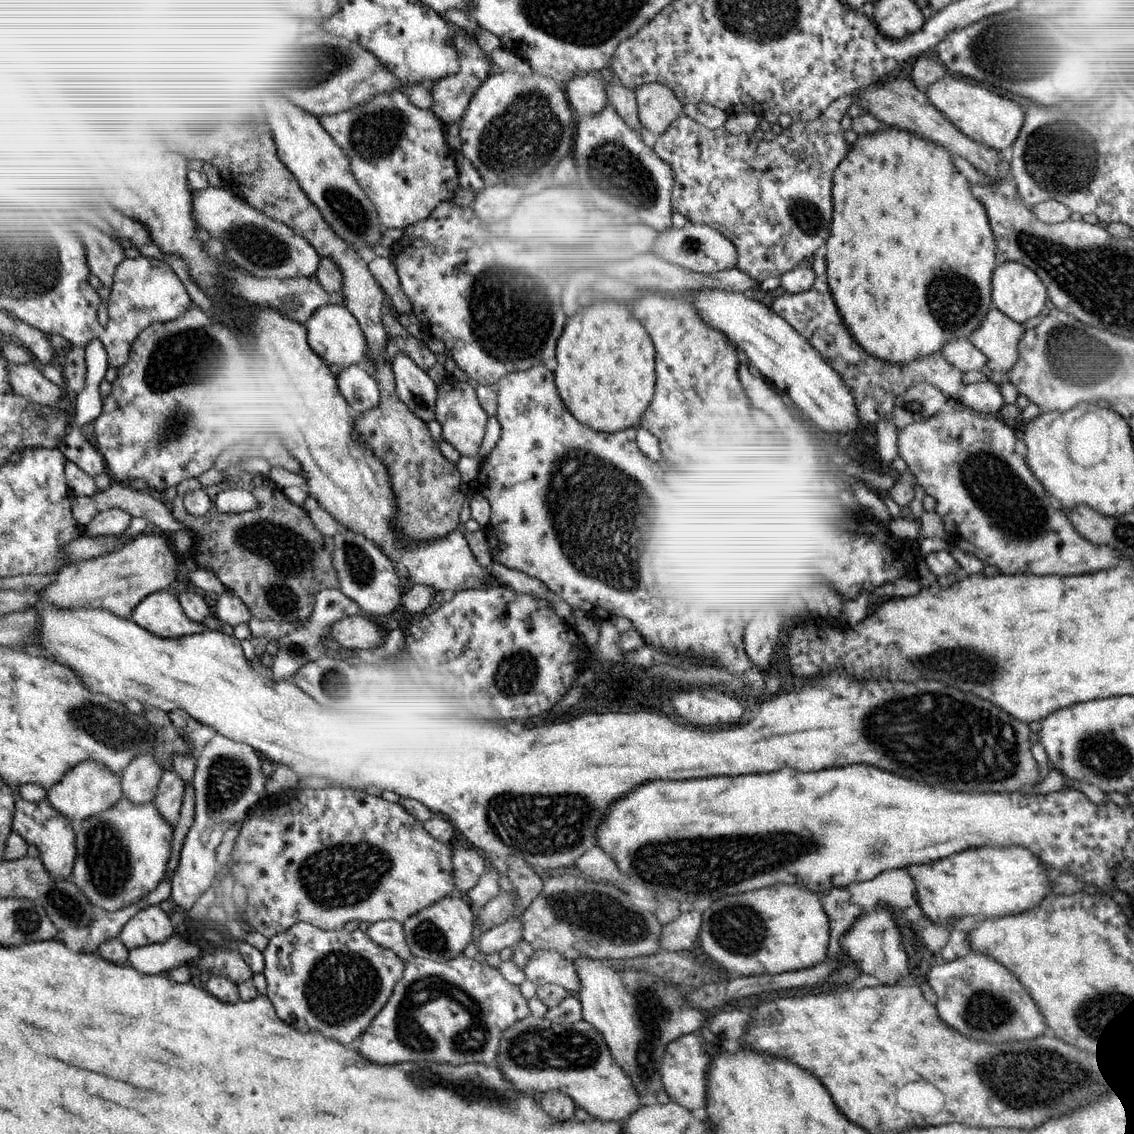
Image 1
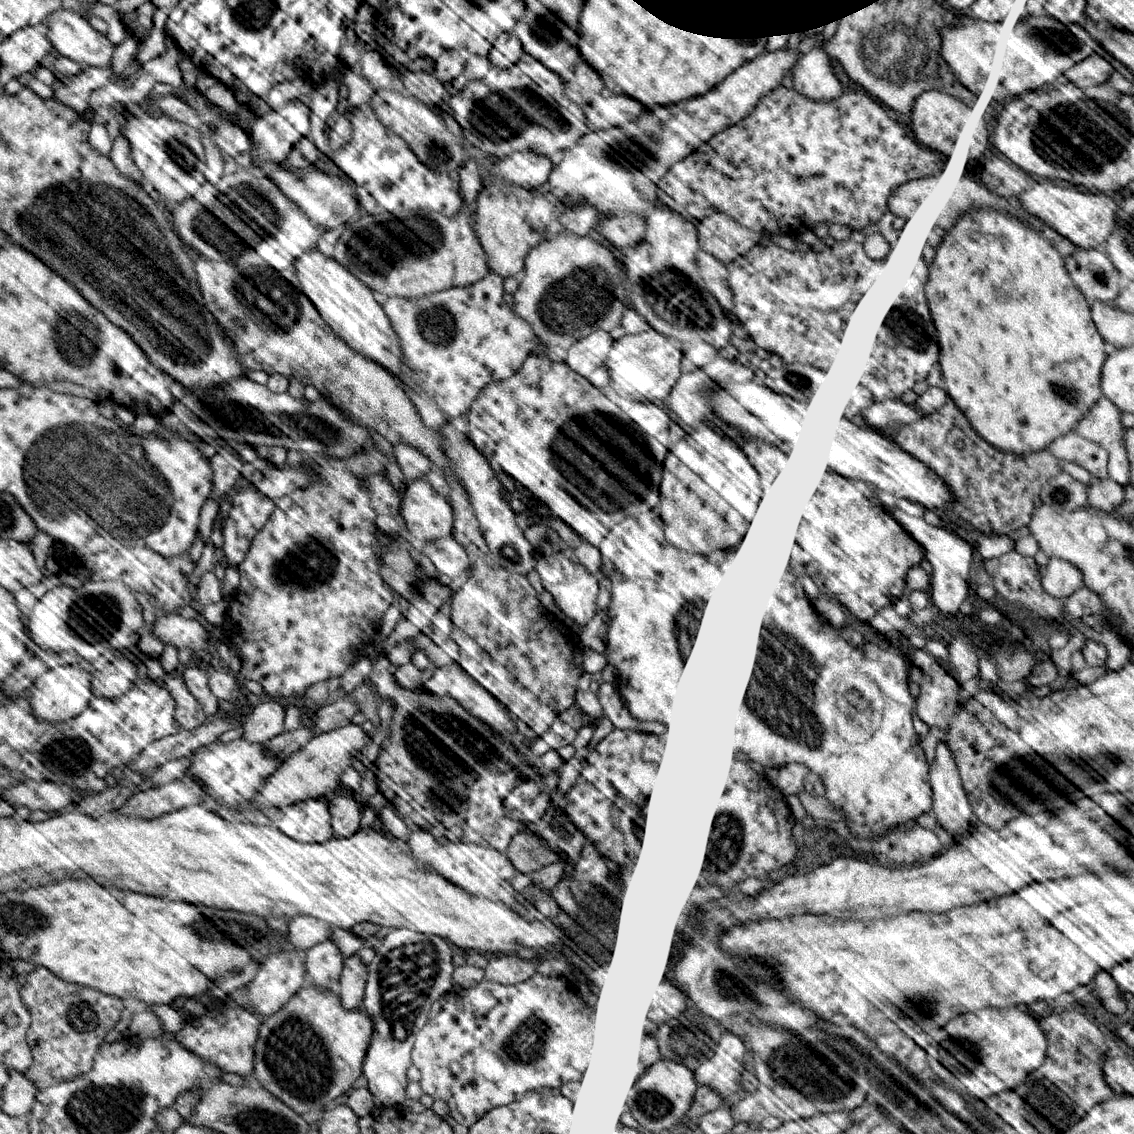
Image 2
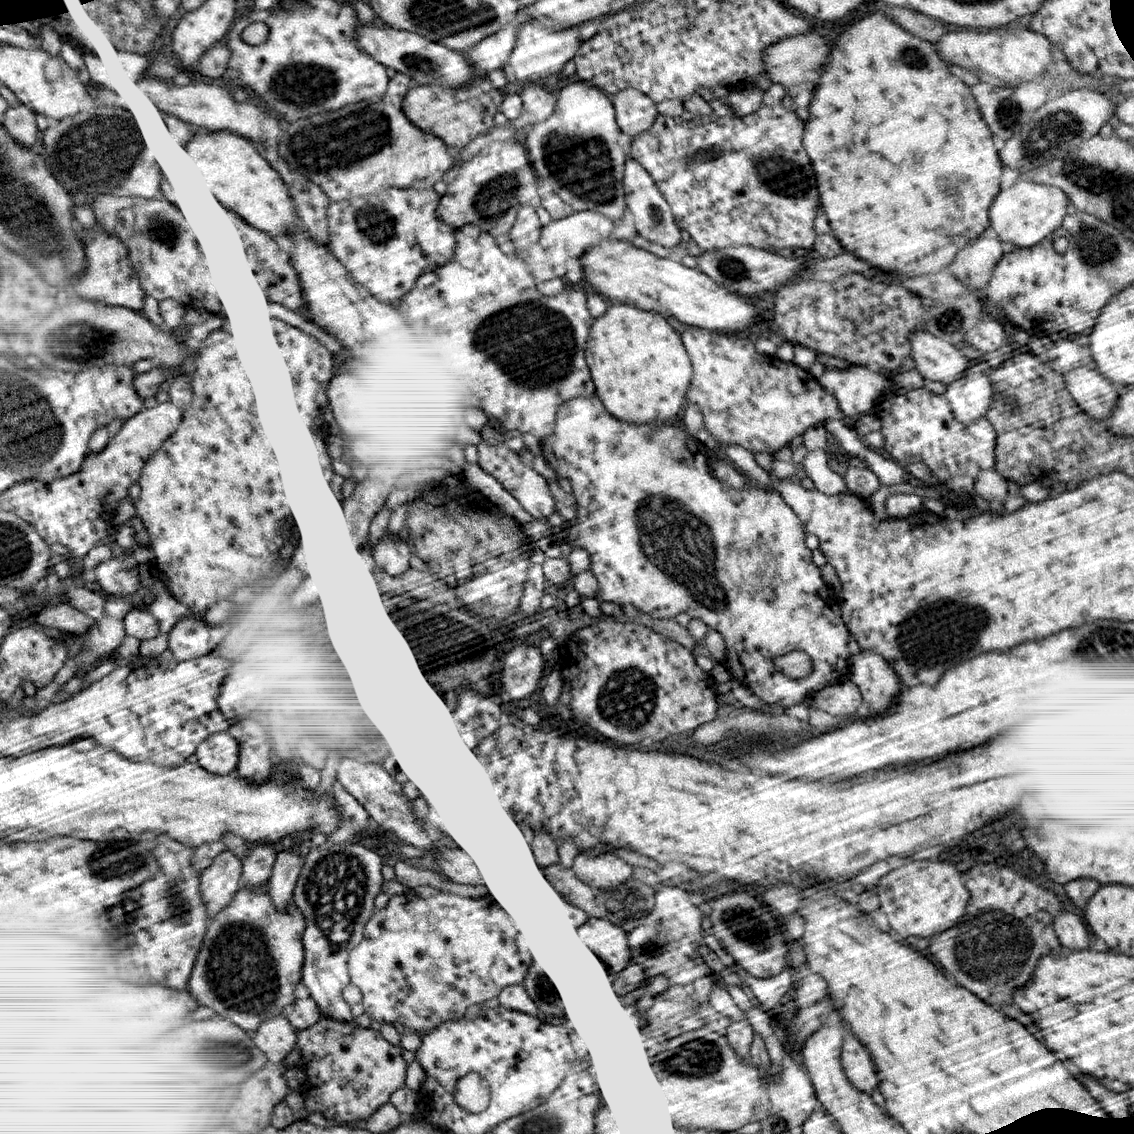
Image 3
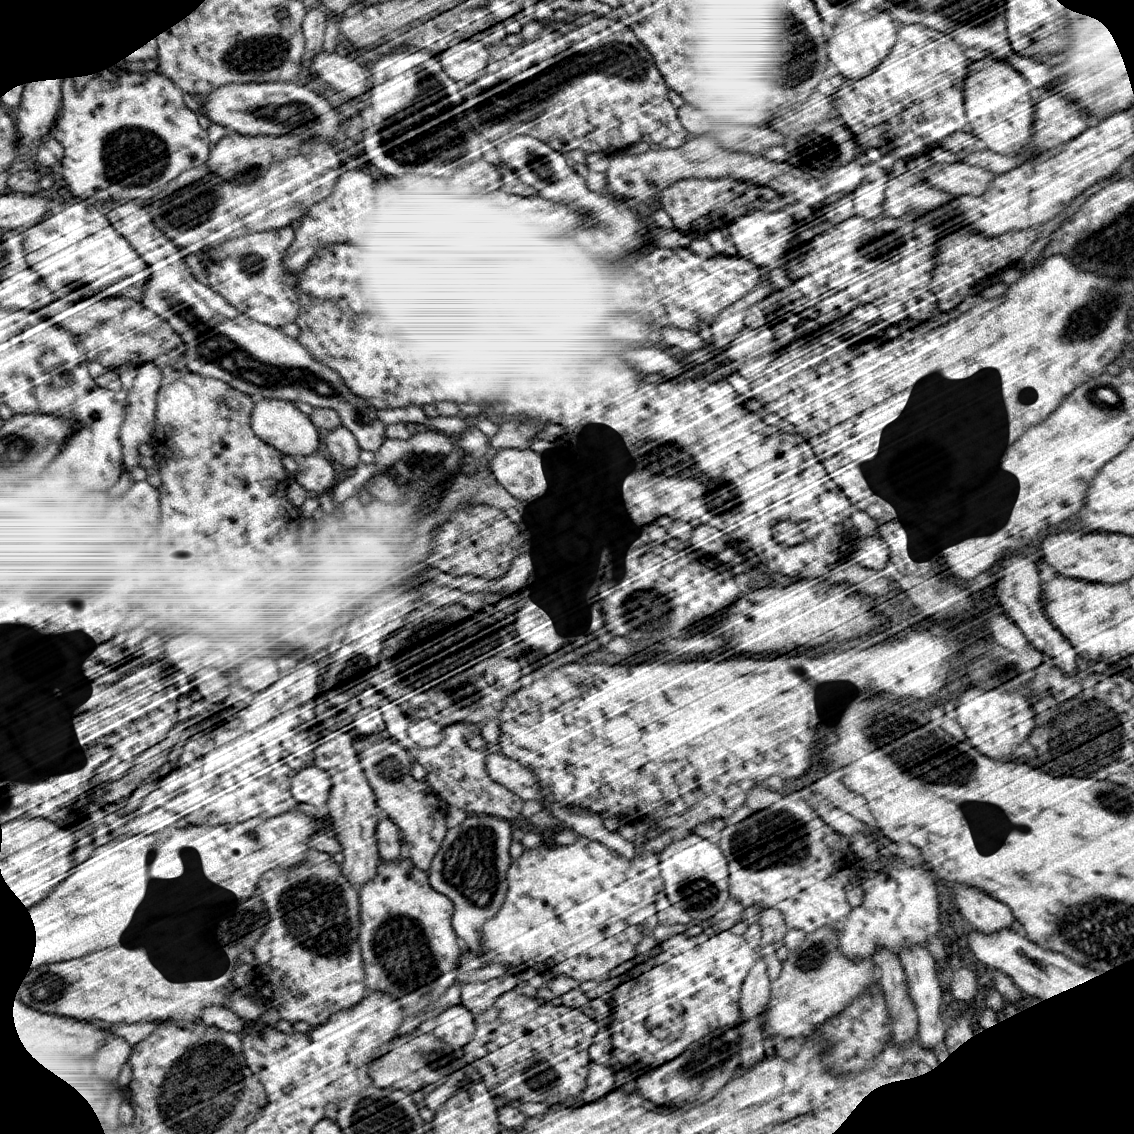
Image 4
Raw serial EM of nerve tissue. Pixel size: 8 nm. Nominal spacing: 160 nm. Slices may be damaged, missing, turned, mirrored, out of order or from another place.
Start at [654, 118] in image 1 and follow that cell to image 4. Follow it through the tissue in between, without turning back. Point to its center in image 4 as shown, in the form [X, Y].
[464, 60]

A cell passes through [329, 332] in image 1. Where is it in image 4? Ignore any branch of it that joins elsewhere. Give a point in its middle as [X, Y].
[281, 424]

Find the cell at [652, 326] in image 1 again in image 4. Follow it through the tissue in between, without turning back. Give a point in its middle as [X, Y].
[676, 287]

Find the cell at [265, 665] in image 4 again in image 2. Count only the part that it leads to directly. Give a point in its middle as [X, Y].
[267, 720]

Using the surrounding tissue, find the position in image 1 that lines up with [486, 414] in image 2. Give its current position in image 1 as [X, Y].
[409, 244]

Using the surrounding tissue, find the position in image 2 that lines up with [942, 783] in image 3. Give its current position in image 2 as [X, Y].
[1014, 940]

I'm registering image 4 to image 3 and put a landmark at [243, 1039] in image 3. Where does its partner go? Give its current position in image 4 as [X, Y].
[430, 1043]

